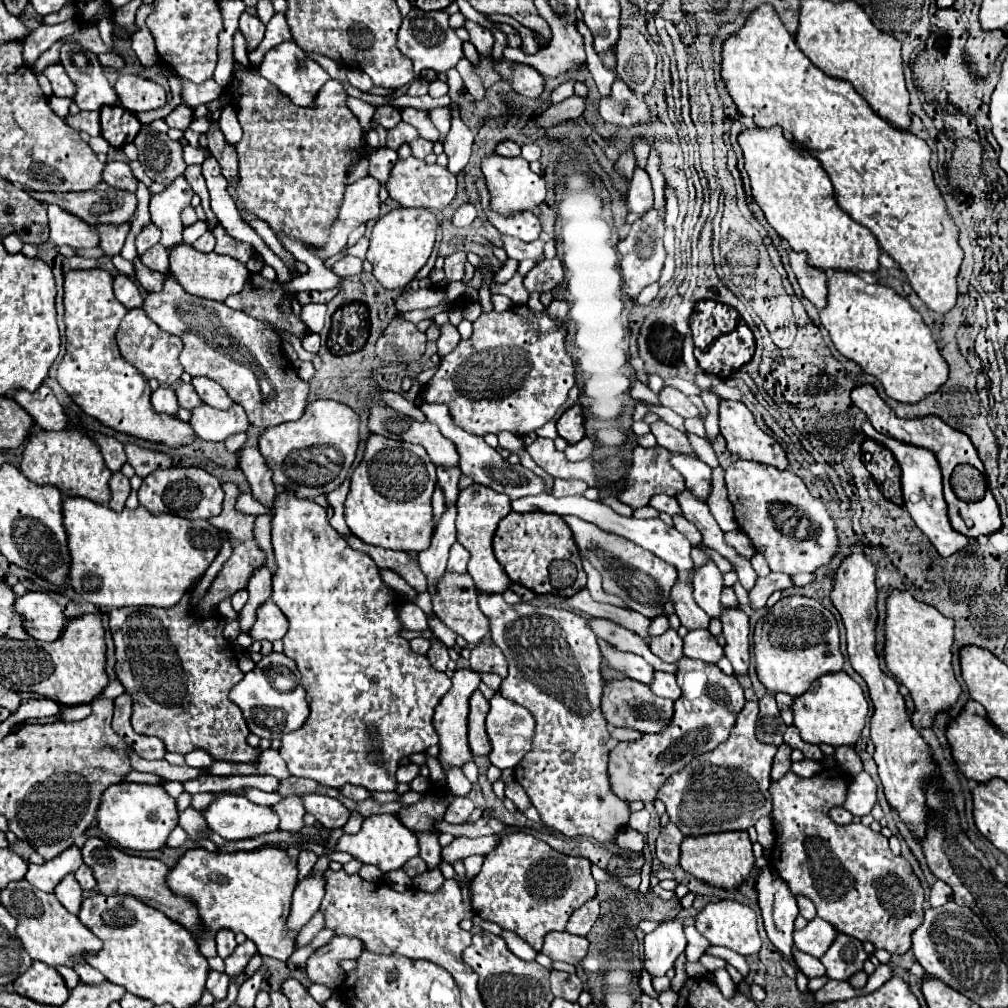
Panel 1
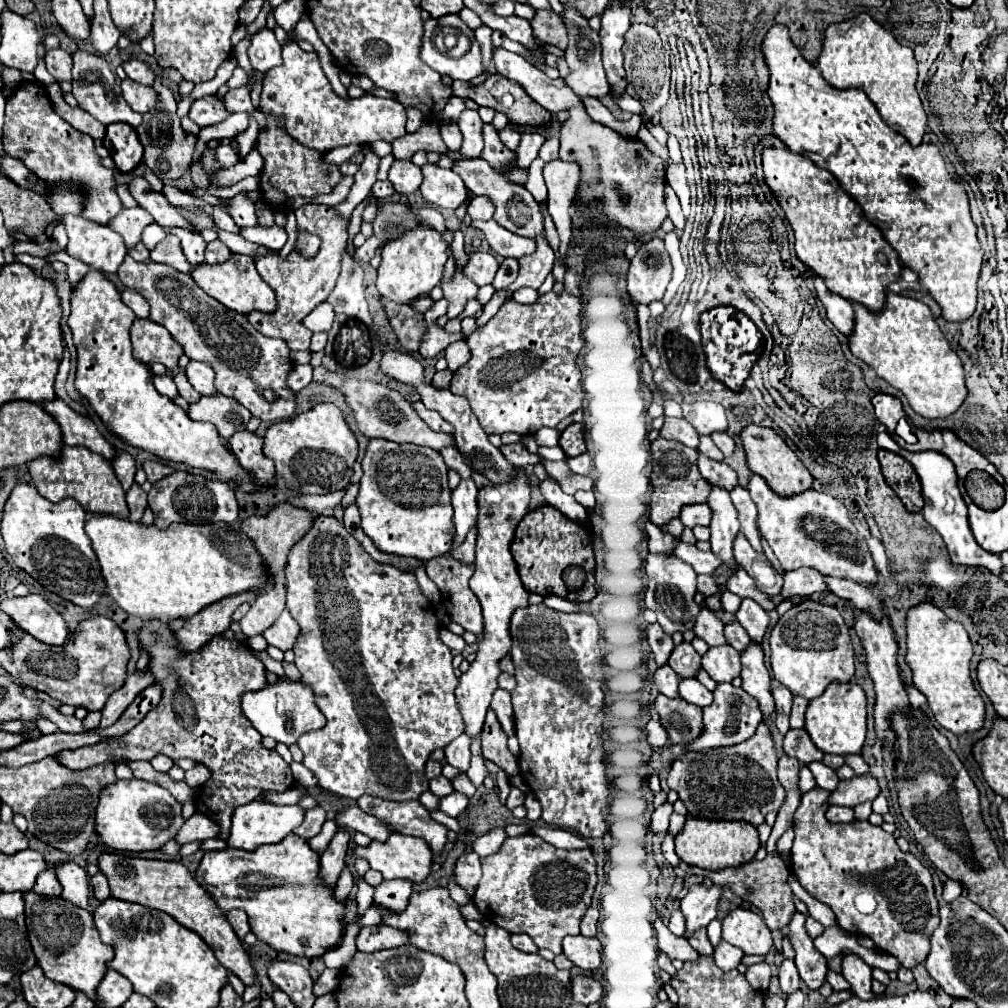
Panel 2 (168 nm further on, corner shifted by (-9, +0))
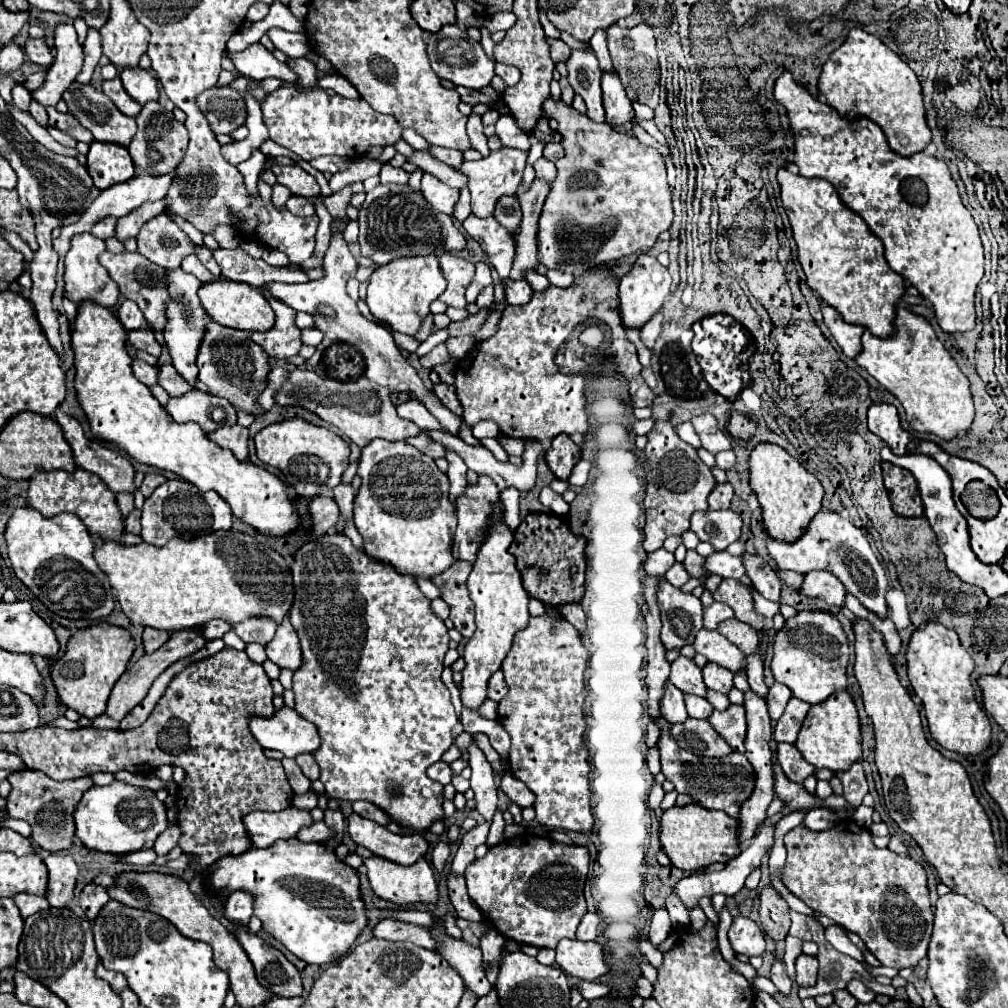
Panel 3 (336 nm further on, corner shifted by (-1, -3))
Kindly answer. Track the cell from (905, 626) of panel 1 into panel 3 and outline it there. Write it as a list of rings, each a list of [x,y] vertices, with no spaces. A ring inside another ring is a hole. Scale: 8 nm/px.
[[[927,623],[925,629],[913,633],[907,647],[907,671],[915,695],[923,701],[931,737],[949,751],[961,755],[979,755],[991,747],[991,723],[975,699],[971,673],[975,663],[961,647],[953,629],[941,623]]]

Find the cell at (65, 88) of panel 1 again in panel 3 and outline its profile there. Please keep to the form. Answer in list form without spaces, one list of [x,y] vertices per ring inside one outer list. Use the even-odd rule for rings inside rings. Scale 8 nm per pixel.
[[[27,39],[25,41],[25,55],[33,61],[33,63],[39,63],[39,65],[45,65],[45,67],[49,67],[51,65],[51,61],[53,61],[53,55],[49,53],[49,47],[47,47],[47,43],[43,41],[43,39]]]

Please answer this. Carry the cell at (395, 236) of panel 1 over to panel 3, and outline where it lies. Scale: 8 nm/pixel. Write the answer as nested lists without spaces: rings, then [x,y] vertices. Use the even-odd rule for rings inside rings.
[[[403,257],[379,267],[371,275],[365,301],[377,319],[389,323],[389,327],[395,331],[413,337],[419,331],[423,319],[431,313],[429,305],[445,291],[445,287],[447,279],[439,267],[437,257]]]

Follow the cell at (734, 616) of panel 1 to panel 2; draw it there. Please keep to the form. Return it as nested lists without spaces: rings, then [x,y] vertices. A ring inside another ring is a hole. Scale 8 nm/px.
[[[751,642],[743,652],[741,652],[741,664],[743,664],[743,670],[741,670],[741,688],[759,700],[759,706],[761,706],[761,712],[767,716],[773,712],[775,708],[775,702],[771,698],[771,688],[769,688],[769,672],[763,664],[763,650],[757,642]]]

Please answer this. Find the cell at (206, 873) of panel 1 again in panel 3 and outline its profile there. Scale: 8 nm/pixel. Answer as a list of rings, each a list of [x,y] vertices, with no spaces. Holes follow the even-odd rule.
[[[299,839],[275,841],[275,845],[267,849],[249,849],[243,855],[227,855],[223,857],[223,863],[211,871],[209,885],[221,899],[227,899],[235,889],[251,891],[255,897],[255,915],[263,921],[263,927],[293,955],[307,963],[325,965],[337,961],[351,949],[357,935],[367,925],[357,871],[341,861],[331,847],[323,847],[321,843],[303,843]],[[325,907],[339,907],[339,921],[333,919]]]

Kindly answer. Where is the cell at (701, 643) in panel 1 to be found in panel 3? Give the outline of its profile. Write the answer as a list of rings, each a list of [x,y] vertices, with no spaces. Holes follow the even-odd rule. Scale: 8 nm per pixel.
[[[707,663],[703,669],[703,677],[705,677],[705,685],[713,691],[719,691],[723,695],[727,695],[733,689],[733,675],[727,673],[727,669],[715,665],[715,663]]]

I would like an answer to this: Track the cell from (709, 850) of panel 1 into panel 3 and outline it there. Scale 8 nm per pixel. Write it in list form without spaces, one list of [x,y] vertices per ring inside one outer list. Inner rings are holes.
[[[675,805],[663,811],[659,841],[671,863],[683,871],[697,871],[701,867],[709,867],[715,861],[727,863],[731,857],[741,853],[737,841],[737,819],[723,811],[703,809],[701,805]]]

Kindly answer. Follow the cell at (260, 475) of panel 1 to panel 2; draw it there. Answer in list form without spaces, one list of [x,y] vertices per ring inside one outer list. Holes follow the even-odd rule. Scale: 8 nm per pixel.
[[[241,430],[241,432],[235,432],[229,438],[229,448],[237,456],[239,464],[249,474],[253,474],[255,478],[259,478],[259,482],[263,482],[263,484],[275,484],[275,478],[277,478],[275,466],[263,454],[263,438],[255,436],[255,434],[247,432],[247,430]]]

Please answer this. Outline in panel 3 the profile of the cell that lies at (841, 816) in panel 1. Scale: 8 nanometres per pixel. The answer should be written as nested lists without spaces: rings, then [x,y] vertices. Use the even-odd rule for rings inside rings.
[[[809,809],[801,825],[811,831],[825,831],[825,829],[831,829],[835,823],[837,823],[837,817],[829,809]]]

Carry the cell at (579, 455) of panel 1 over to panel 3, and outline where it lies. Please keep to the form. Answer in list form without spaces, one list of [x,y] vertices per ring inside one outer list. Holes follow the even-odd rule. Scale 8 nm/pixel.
[[[581,459],[581,461],[575,465],[575,469],[573,469],[571,477],[569,477],[569,483],[583,487],[583,485],[587,483],[587,479],[589,479],[589,471],[591,471],[591,463],[585,461],[585,459]]]

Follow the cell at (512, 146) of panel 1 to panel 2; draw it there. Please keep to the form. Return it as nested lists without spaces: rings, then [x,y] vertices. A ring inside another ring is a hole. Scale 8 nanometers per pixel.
[[[503,128],[503,130],[499,130],[499,136],[501,136],[501,142],[509,148],[509,150],[517,150],[519,148],[519,140],[521,140],[521,134],[517,132],[517,130],[513,130],[513,128]]]

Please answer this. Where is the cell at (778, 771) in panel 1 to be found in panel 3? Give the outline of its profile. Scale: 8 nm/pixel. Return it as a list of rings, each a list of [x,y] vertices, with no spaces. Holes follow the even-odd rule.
[[[773,887],[761,891],[761,927],[773,941],[783,941],[789,931],[789,907]]]

